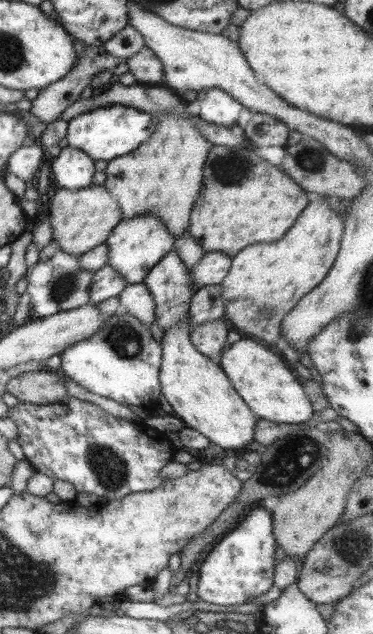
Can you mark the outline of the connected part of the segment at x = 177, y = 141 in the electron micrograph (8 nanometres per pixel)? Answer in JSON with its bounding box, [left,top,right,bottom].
[104,114,213,239]

